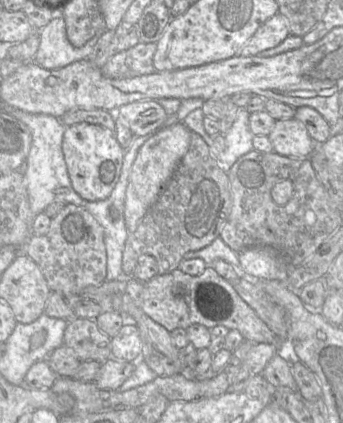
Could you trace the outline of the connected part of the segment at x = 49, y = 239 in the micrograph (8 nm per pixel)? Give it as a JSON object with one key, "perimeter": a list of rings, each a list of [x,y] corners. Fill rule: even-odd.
{"perimeter":[[[72,203],[51,219],[44,235],[31,234],[19,248],[29,256],[43,273],[50,291],[80,294],[87,286],[101,285],[106,280],[107,254],[104,229],[99,222],[82,206]]]}

